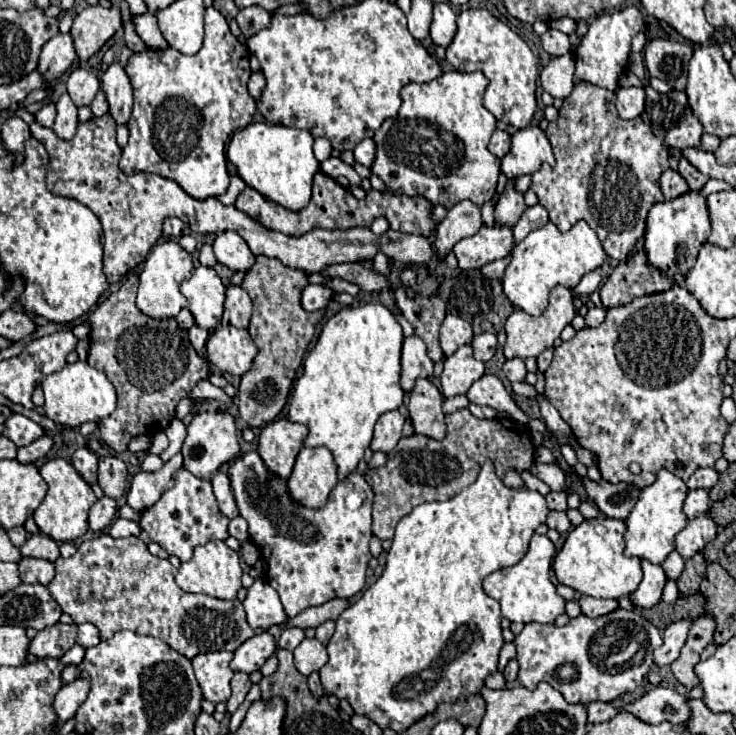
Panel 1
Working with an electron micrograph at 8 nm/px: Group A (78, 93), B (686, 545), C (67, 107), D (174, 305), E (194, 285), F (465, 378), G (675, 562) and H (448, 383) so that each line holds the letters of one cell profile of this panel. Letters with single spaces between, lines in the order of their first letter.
A
B
C
D
E
F H
G

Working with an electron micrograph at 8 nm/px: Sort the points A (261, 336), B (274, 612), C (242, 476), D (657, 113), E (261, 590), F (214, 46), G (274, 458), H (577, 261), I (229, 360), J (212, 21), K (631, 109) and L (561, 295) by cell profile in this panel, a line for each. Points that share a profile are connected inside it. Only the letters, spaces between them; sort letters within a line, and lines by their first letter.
A
B E
C
D
F J
G
H
I
K
L

